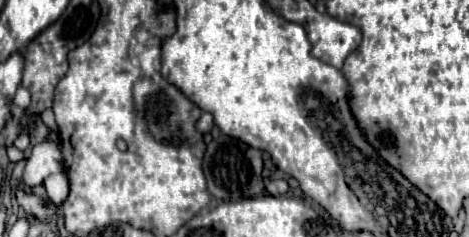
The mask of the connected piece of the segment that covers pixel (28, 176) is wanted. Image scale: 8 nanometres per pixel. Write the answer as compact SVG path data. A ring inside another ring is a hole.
M43 141L31 149L23 171L23 183L35 187L45 181L45 177L63 171L63 153L61 145L55 141Z

